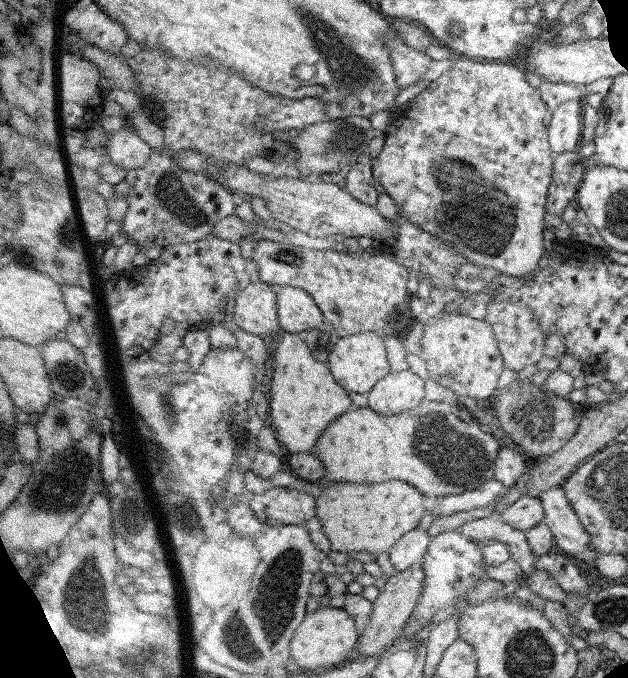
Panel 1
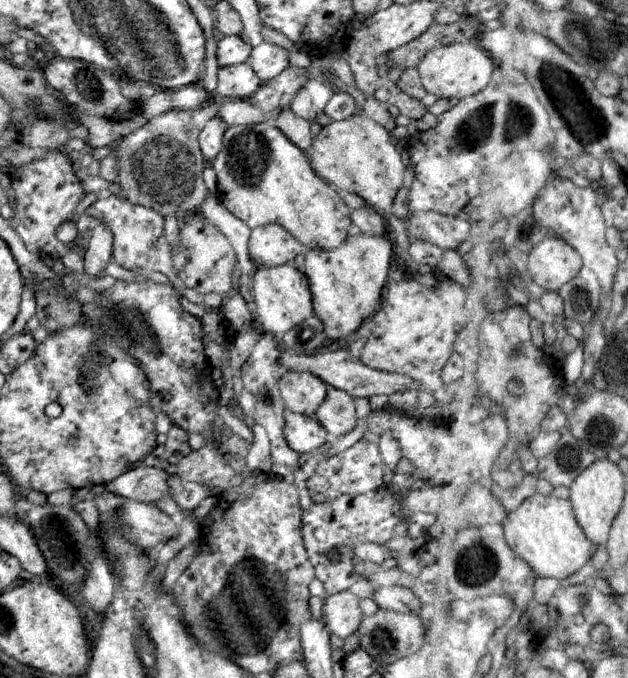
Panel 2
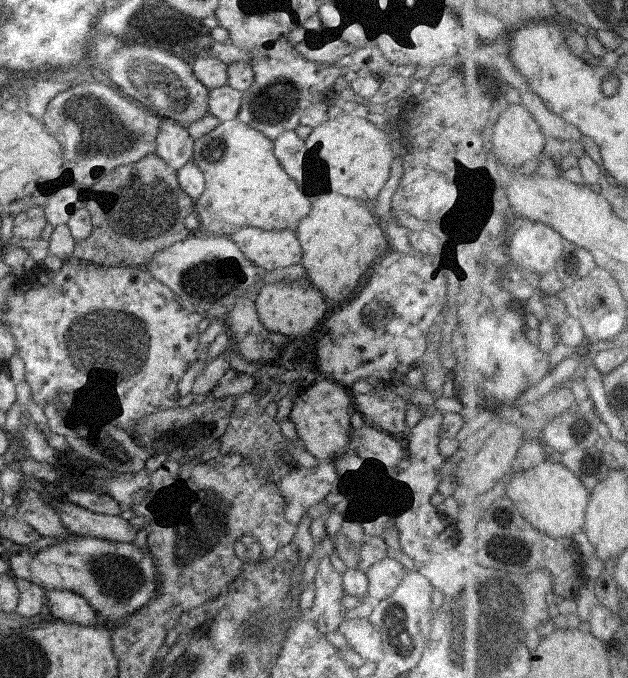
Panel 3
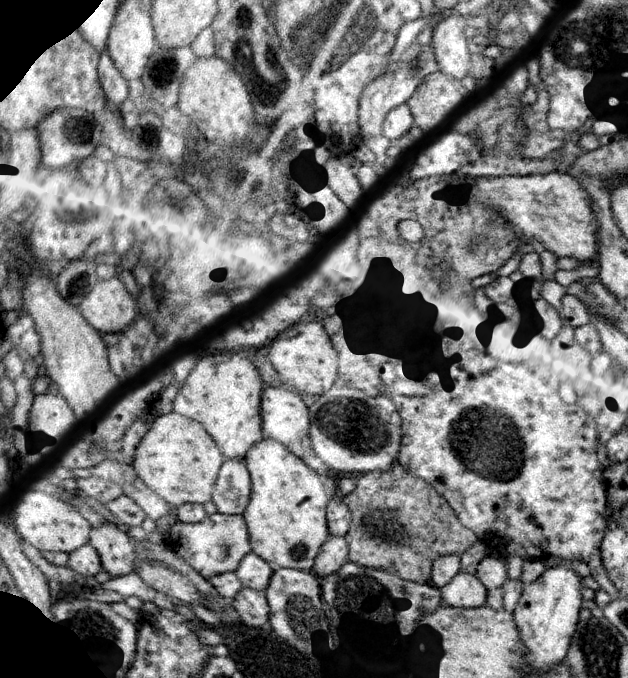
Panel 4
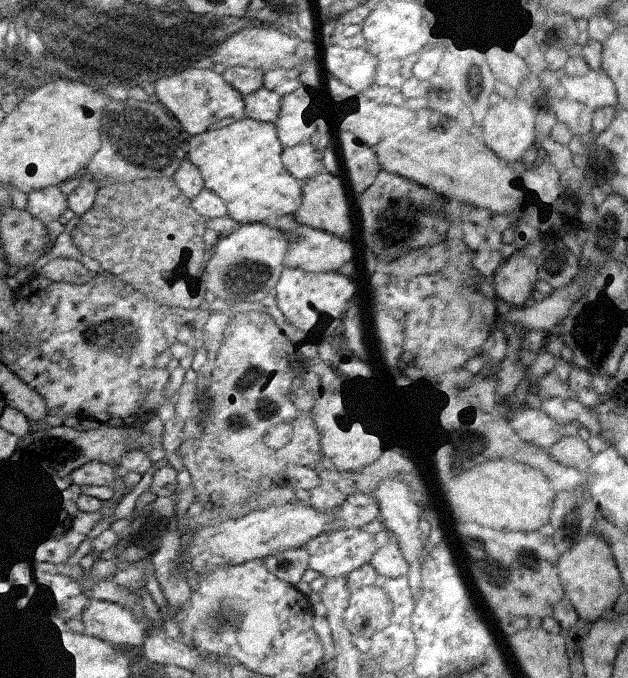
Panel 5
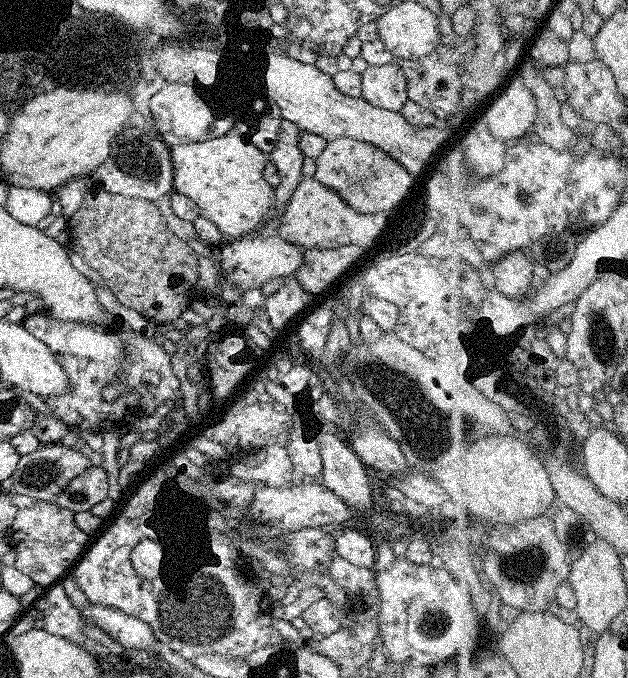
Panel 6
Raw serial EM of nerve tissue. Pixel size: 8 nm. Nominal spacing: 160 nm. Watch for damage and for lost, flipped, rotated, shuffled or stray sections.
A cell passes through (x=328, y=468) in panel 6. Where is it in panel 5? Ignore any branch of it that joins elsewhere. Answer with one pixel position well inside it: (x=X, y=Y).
(x=398, y=508)

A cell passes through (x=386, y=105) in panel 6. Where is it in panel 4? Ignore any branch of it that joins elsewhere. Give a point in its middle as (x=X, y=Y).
(x=110, y=541)

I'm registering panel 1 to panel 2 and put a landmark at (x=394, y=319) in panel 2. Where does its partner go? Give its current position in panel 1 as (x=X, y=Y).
(x=250, y=401)

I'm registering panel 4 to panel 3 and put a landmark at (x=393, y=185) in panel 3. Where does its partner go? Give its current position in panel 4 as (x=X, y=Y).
(x=155, y=410)

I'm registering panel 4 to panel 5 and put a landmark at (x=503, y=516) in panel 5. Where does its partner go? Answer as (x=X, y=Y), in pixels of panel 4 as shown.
(x=238, y=94)

